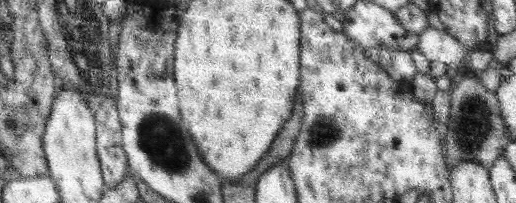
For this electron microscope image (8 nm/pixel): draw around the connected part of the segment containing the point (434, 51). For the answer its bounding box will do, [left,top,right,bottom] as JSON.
[418,27,470,69]

